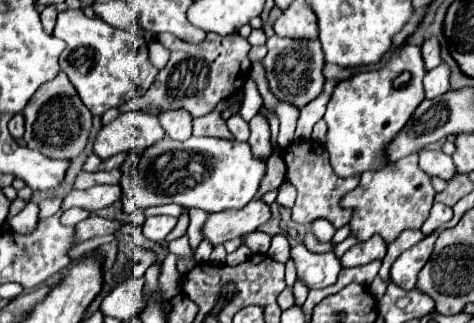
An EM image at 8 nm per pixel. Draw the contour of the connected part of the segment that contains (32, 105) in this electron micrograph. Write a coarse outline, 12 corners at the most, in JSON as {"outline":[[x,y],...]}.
{"outline":[[62,71],[22,115],[26,145],[52,159],[80,155],[92,113]]}

